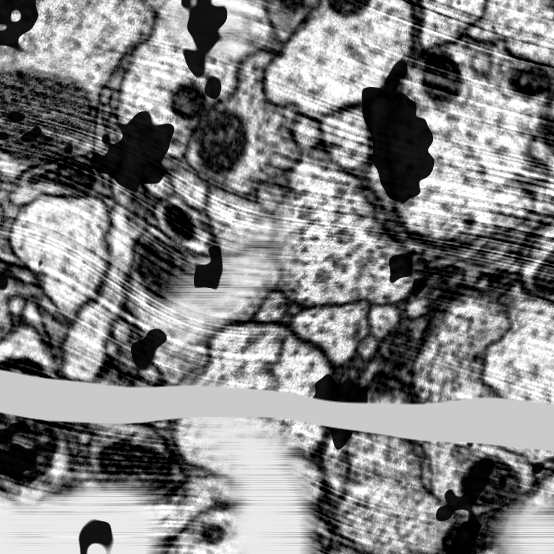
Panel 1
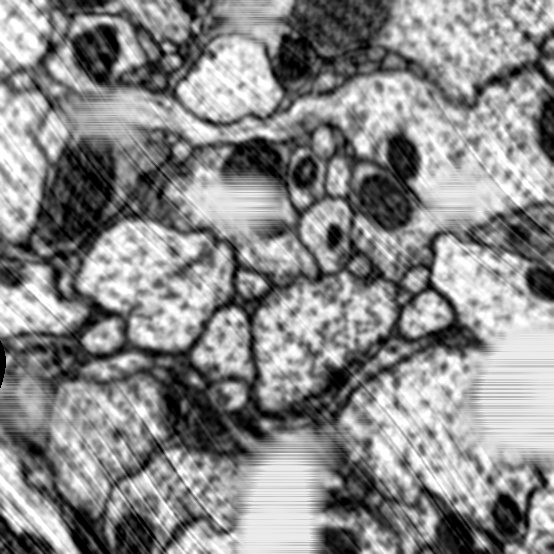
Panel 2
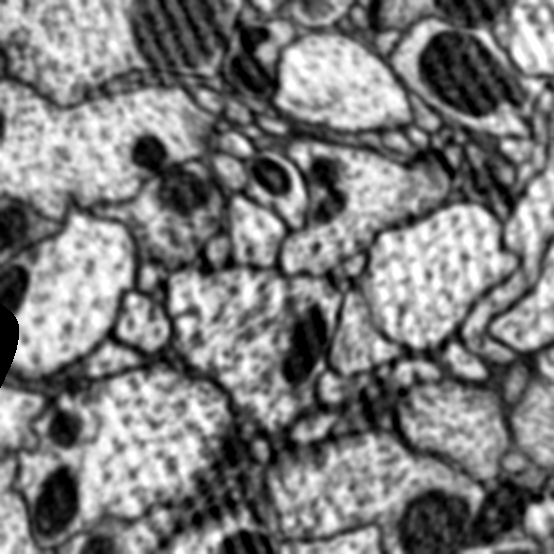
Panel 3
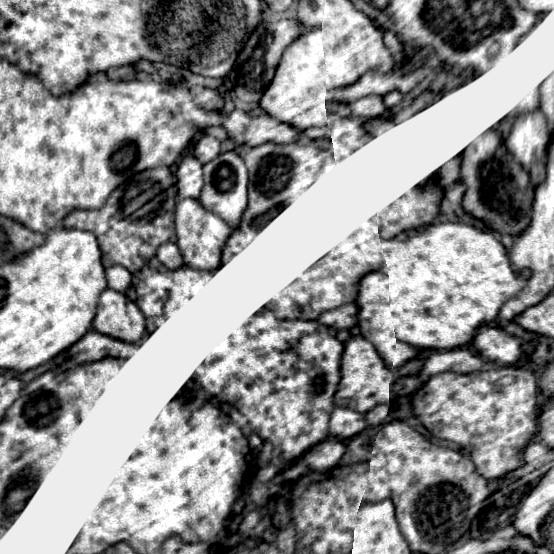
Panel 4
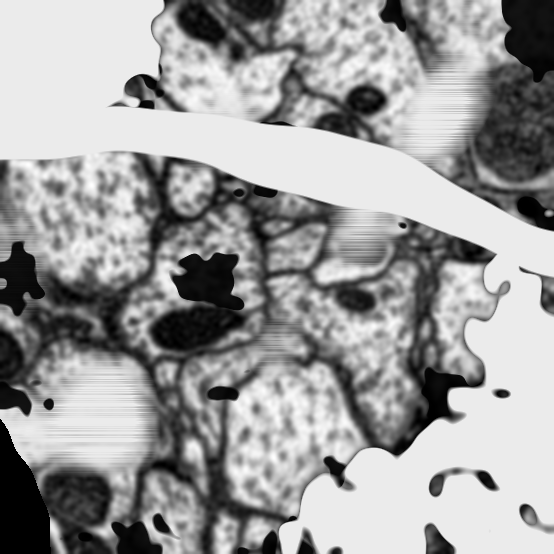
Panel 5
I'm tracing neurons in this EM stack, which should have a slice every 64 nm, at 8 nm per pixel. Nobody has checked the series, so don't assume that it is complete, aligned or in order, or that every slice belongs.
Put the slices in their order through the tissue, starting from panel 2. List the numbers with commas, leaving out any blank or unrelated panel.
2, 1, 4, 3, 5

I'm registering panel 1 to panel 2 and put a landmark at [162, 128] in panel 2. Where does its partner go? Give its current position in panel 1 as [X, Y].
[99, 342]

